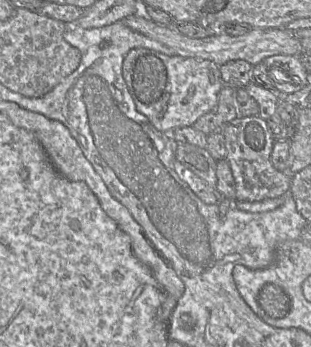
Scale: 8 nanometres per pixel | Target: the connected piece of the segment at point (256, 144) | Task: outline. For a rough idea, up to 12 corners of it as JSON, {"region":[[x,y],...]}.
{"region":[[238,117],[223,127],[235,200],[290,192],[275,169],[266,120]]}

